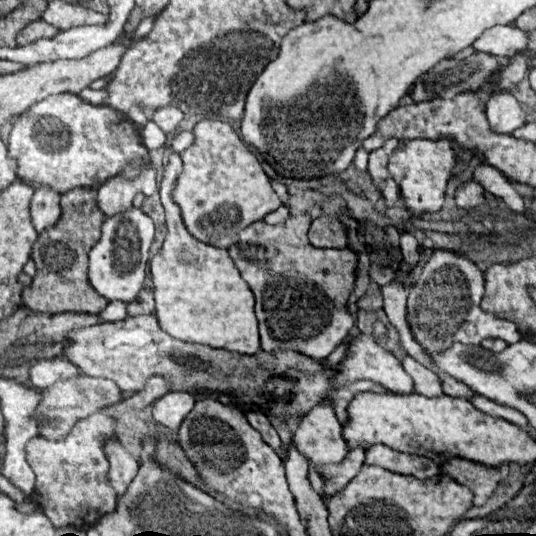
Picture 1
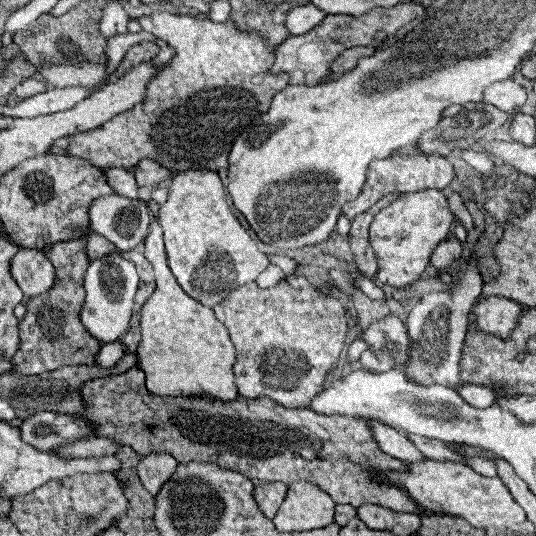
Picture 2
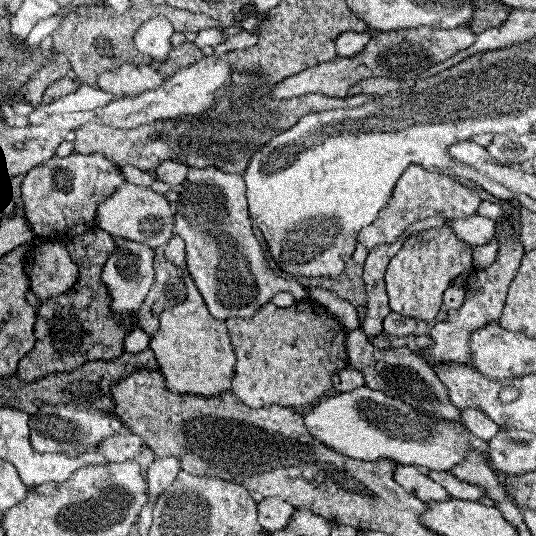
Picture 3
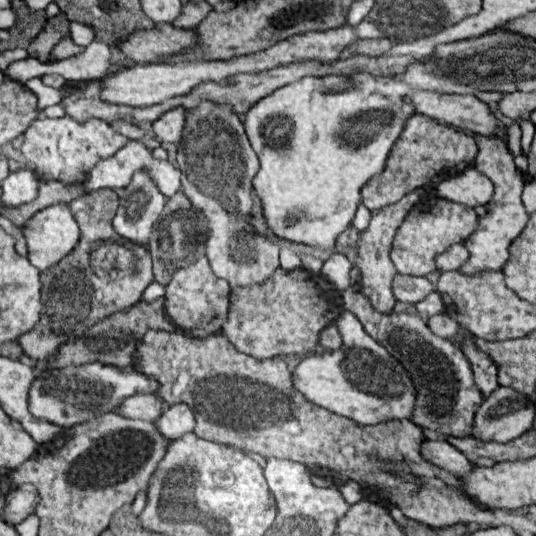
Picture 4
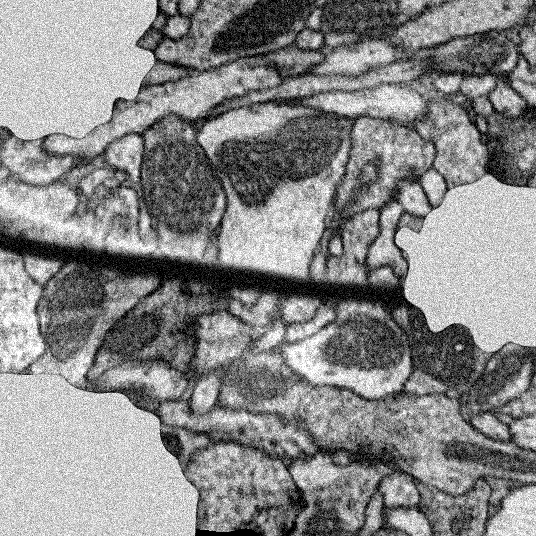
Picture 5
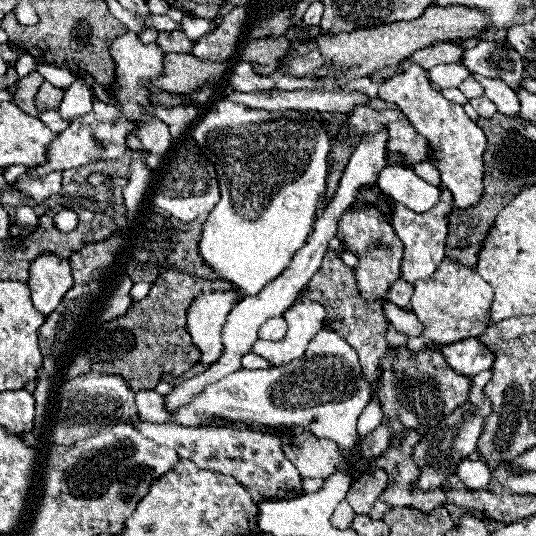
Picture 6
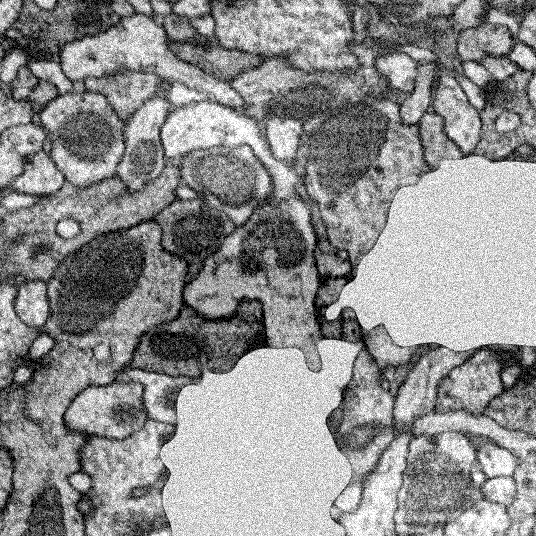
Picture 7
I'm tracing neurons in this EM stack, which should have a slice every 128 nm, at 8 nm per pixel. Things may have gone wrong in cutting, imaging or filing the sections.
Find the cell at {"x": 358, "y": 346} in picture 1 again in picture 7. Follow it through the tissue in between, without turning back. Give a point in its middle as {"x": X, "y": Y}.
{"x": 502, "y": 491}

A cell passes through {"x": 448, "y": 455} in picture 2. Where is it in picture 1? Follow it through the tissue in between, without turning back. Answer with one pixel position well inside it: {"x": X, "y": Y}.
{"x": 425, "y": 383}

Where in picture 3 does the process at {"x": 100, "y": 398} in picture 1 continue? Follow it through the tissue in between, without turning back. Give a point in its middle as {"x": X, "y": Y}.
{"x": 124, "y": 448}

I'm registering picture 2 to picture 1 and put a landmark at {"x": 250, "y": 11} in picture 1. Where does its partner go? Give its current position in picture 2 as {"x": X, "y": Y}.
{"x": 236, "y": 68}

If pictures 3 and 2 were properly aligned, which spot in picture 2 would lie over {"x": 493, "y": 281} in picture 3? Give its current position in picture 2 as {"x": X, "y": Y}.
{"x": 477, "y": 247}

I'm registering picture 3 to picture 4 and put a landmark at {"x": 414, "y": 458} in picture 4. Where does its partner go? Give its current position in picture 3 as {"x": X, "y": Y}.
{"x": 414, "y": 499}

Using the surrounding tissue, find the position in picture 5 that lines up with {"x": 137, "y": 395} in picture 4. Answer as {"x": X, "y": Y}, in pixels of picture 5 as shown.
{"x": 148, "y": 401}

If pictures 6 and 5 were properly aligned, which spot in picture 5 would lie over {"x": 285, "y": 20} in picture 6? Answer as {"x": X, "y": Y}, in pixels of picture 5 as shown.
{"x": 294, "y": 25}

